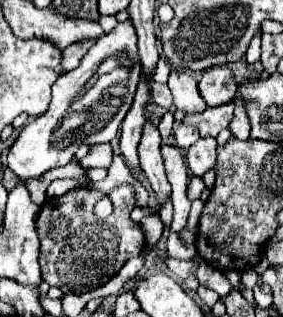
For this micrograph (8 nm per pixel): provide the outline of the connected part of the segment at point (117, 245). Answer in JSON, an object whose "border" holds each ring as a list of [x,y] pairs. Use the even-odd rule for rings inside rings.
{"border":[[[123,185],[107,195],[113,203],[113,213],[107,219],[97,219],[93,215],[93,207],[101,197],[105,197],[105,193],[91,187],[71,189],[61,197],[47,199],[37,215],[37,235],[41,241],[39,265],[43,281],[51,287],[59,287],[65,295],[79,295],[105,285],[131,257],[139,255],[145,245],[141,227],[129,217],[135,207],[133,189]]]}

